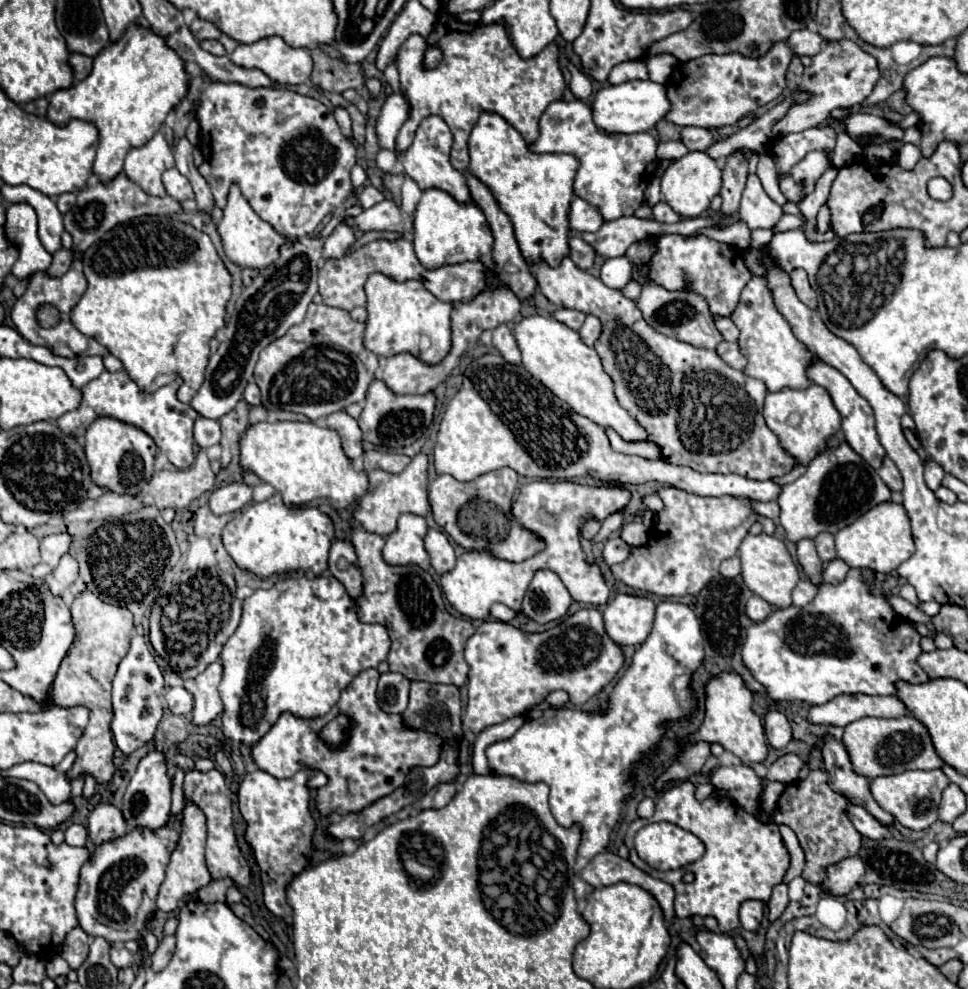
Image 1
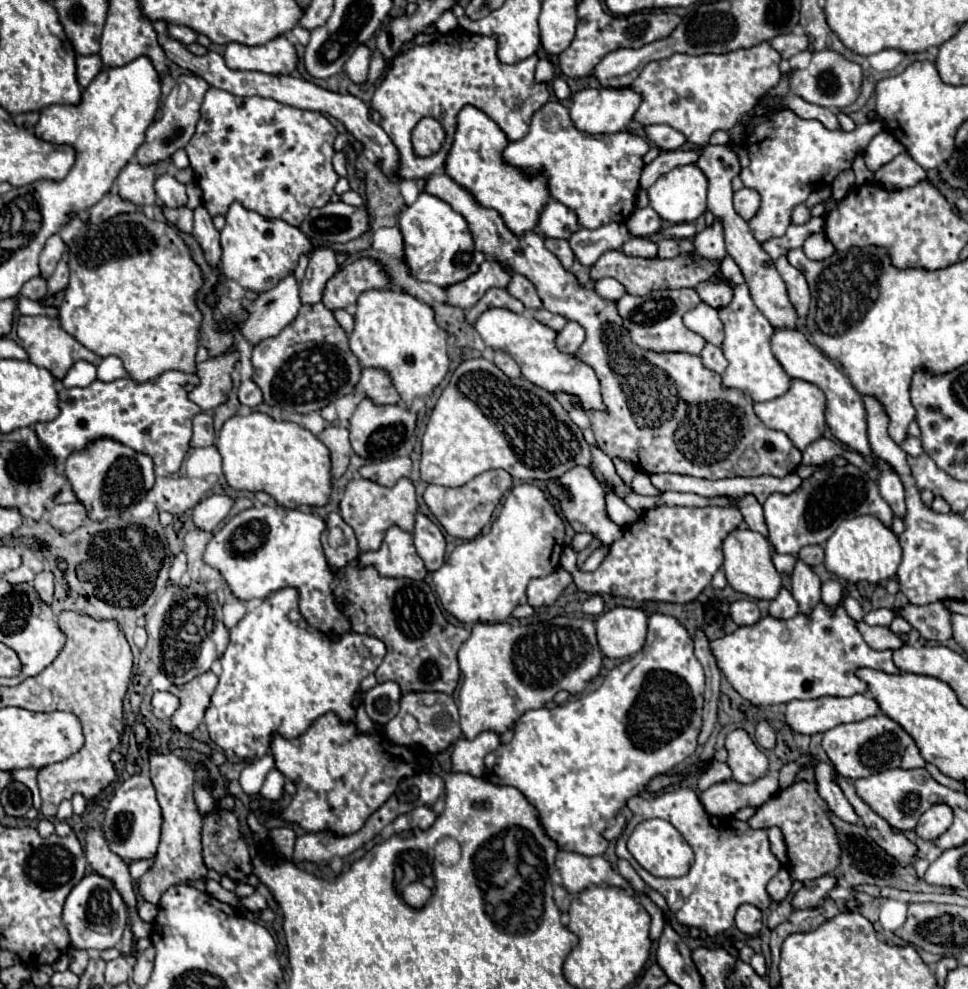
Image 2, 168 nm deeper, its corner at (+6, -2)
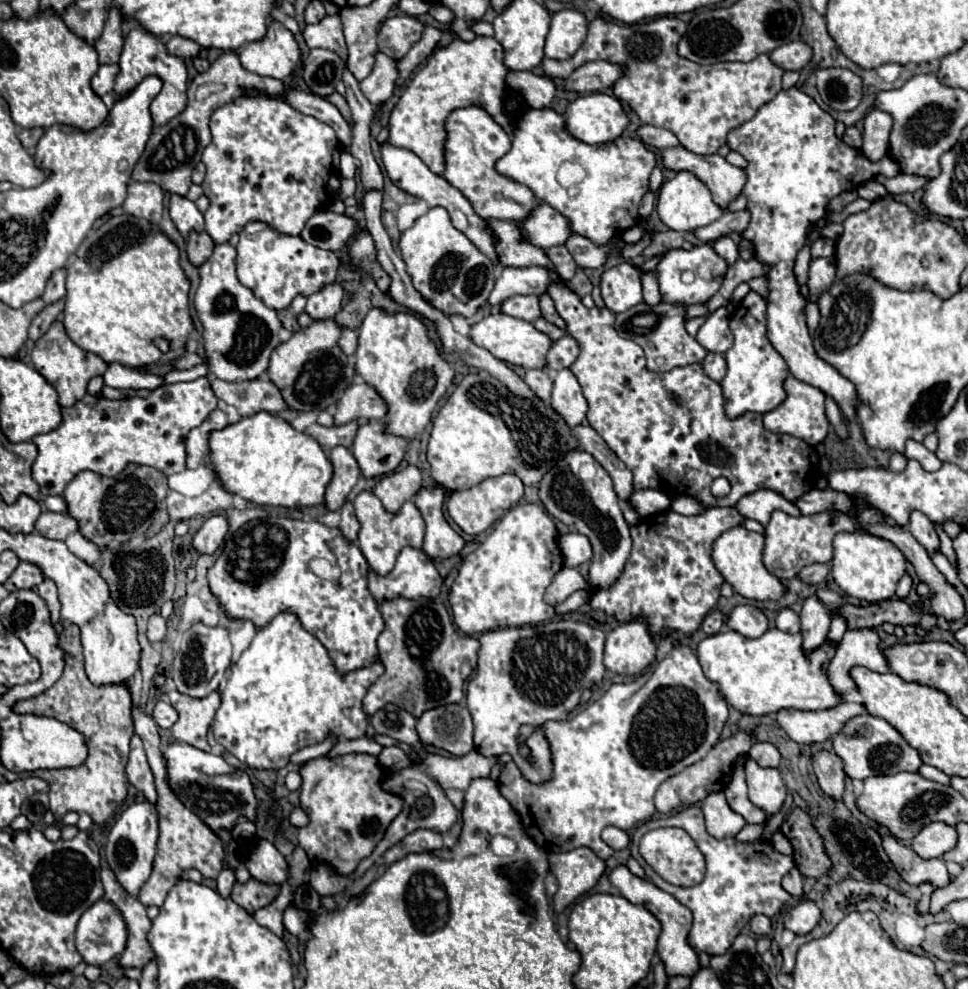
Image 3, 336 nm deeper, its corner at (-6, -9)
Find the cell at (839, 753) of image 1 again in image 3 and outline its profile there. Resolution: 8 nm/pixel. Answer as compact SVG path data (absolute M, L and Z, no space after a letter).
M879 827L879 833L885 833L883 849L887 851L897 873L909 885L921 885L923 881L931 881L933 887L943 887L949 883L949 873L947 873L945 861L941 857L921 859L911 847L903 845L899 839L895 839L885 827Z

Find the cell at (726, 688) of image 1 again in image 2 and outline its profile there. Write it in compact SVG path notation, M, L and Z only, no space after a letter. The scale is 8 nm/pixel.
M745 730L731 732L725 740L725 748L729 752L727 764L733 772L733 780L741 784L751 784L767 774L769 760Z

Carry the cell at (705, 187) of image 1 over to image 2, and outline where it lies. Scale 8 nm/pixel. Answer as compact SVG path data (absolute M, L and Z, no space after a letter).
M687 164L687 166L677 166L673 168L671 172L663 174L649 190L647 190L647 196L649 196L649 206L659 214L661 220L665 222L671 222L671 224L681 224L681 222L693 222L697 220L699 216L705 214L707 210L707 178L705 174L693 166L693 164Z

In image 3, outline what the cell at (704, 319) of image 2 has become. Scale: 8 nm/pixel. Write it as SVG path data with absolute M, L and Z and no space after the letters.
M725 307L715 309L705 323L699 327L697 341L707 349L715 353L725 353L733 345L733 335L729 329L729 311Z

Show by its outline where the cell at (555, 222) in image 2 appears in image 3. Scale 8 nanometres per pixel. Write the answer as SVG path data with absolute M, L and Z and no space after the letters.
M547 203L535 207L531 215L521 223L521 229L527 233L529 241L541 249L565 245L567 237L573 235L571 225L567 225L567 217L563 217Z

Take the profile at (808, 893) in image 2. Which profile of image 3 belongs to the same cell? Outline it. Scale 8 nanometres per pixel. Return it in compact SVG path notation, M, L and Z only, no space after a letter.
M805 899L785 915L785 927L795 931L797 935L805 935L819 923L819 919L821 919L821 909L817 907L817 903Z

